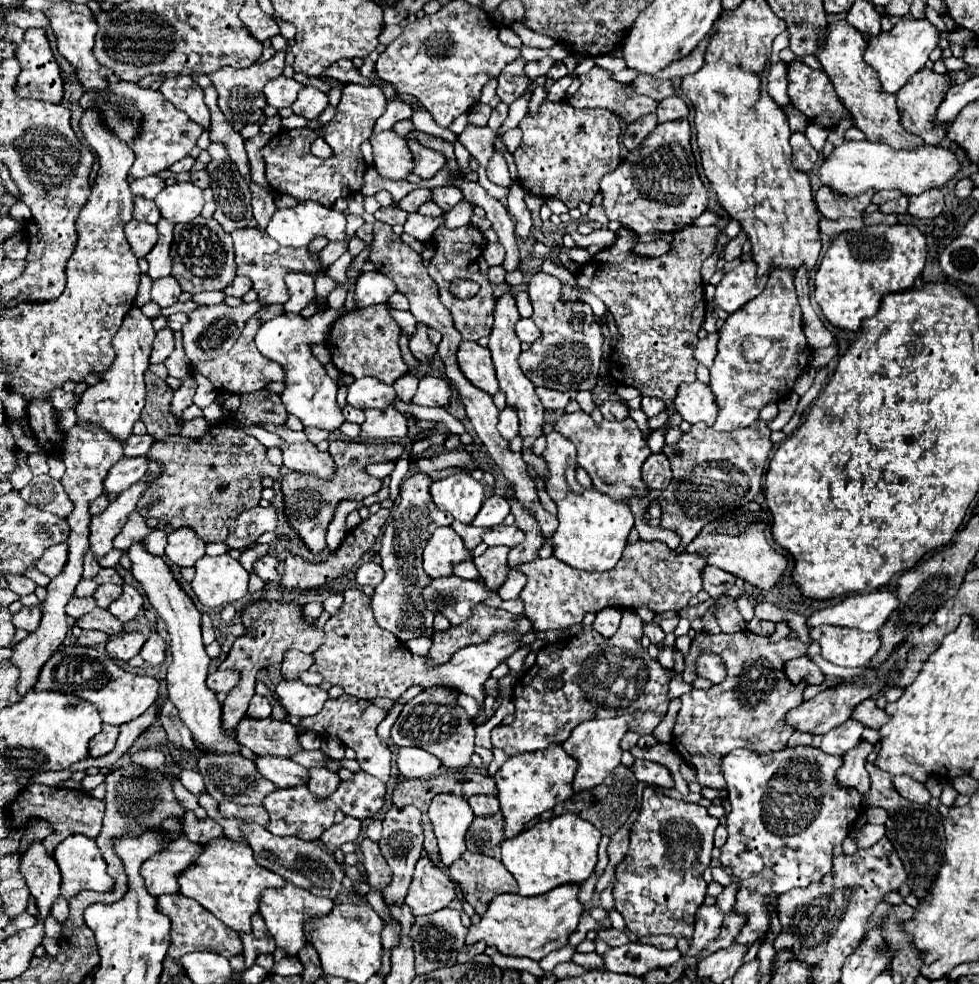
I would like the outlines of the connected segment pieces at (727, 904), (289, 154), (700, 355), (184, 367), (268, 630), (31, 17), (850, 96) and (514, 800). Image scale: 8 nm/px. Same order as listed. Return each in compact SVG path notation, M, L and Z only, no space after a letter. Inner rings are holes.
M732 881L728 887L724 887L724 891L716 897L716 905L724 911L724 913L730 913L732 907L734 907L734 901L736 901L736 893L738 893L738 883Z
M348 83L342 89L342 101L336 107L336 115L322 131L312 129L282 129L272 141L262 149L266 163L266 181L276 193L292 195L298 201L318 201L324 207L332 207L338 197L350 197L364 187L366 163L360 153L360 145L372 135L374 123L386 109L386 97L380 87L362 87ZM324 135L326 143L332 147L332 157L318 159L310 153L312 141Z
M710 333L698 341L698 345L694 349L694 357L700 365L712 367L714 357L716 357L716 343L718 343L718 333Z
M176 333L176 343L174 343L174 351L170 353L170 357L164 361L164 365L168 367L168 373L172 377L178 379L186 379L190 375L190 361L186 359L186 353L182 349L182 333Z
M284 601L248 603L242 609L242 625L248 629L248 633L234 641L226 661L220 665L220 669L236 669L240 673L236 687L232 687L228 691L228 697L222 703L222 727L232 727L232 729L242 719L242 715L246 715L248 703L254 695L256 673L260 669L280 663L282 653L286 649L298 649L302 653L314 653L324 643L324 631L316 629L314 623L304 619L302 605L296 601L290 601L290 603L284 603Z
M18 7L18 9L14 9L14 11L8 11L6 15L4 15L4 19L8 21L8 23L14 23L14 25L18 25L18 27L22 27L22 29L30 29L30 27L46 27L48 25L48 19L46 19L46 15L44 13L32 13L32 11L26 11L26 9L22 9L22 7Z
M838 21L836 25L828 25L826 39L820 41L818 61L824 65L824 71L834 83L834 89L842 101L842 105L850 111L854 125L866 135L868 141L874 143L886 143L892 149L914 149L924 145L920 137L908 133L902 123L896 109L896 97L888 93L880 93L880 81L876 71L864 63L862 55L866 51L866 39L860 31L854 31L846 21Z
M550 745L542 753L532 751L510 757L494 775L500 799L500 813L504 815L504 839L514 839L520 831L524 831L524 825L530 819L570 799L570 795L574 793L572 779L576 767L578 767L576 759L566 755L566 751L560 745Z

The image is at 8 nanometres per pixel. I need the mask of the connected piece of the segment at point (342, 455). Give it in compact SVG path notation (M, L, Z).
M330 441L328 452L336 463L334 479L314 479L314 475L302 475L298 471L286 471L282 475L282 495L284 511L290 527L298 533L302 543L312 553L322 553L326 549L326 529L332 521L340 501L362 501L368 495L380 491L382 481L366 475L366 465L394 461L404 453L400 443L362 443L362 441Z

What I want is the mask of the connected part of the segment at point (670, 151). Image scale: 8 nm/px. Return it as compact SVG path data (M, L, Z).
M688 119L658 123L656 129L644 139L640 149L630 151L622 165L604 175L600 183L604 195L602 207L610 221L644 233L676 233L690 225L708 205L708 193L698 177L696 161L690 149L690 123Z

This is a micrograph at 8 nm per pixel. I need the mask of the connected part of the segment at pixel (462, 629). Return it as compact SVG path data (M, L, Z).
M477 604L470 619L458 627L450 627L446 631L436 631L432 635L432 647L426 655L430 667L442 665L450 661L450 657L468 645L484 643L496 631L512 631L516 627L516 615L498 608Z

